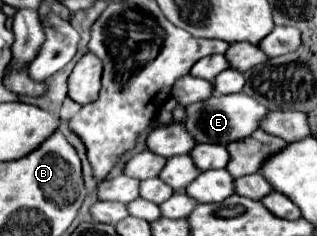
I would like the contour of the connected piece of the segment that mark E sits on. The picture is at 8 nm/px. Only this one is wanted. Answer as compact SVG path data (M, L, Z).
M231 93L231 95L215 95L205 101L199 101L195 105L187 105L185 109L185 131L193 135L197 143L217 143L227 145L231 141L239 141L243 137L249 137L257 127L259 121L265 117L267 109L253 101L253 97L245 93Z

